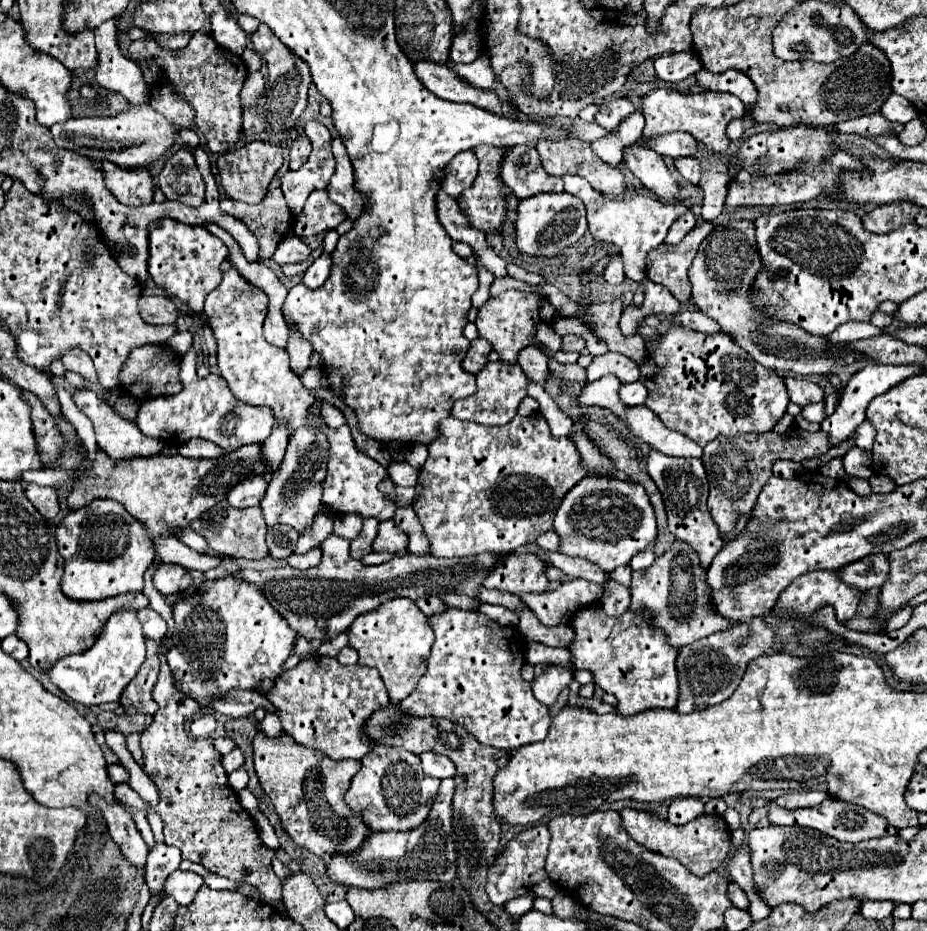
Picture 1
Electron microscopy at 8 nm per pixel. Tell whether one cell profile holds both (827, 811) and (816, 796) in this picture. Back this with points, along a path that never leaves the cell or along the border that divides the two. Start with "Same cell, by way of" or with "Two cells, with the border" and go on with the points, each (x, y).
Two cells, with the border (771, 804), (779, 806), (780, 808), (786, 808), (787, 810), (798, 810), (798, 808), (807, 808), (821, 804), (829, 795)

